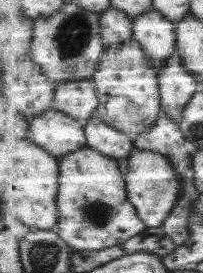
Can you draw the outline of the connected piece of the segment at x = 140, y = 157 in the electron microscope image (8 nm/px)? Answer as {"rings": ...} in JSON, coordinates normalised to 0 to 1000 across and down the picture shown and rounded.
{"rings":[[[685,549],[611,593],[631,663],[631,711],[655,751],[675,755],[695,802],[729,832],[793,832],[867,762],[897,711],[901,659],[837,582],[778,553]]]}

